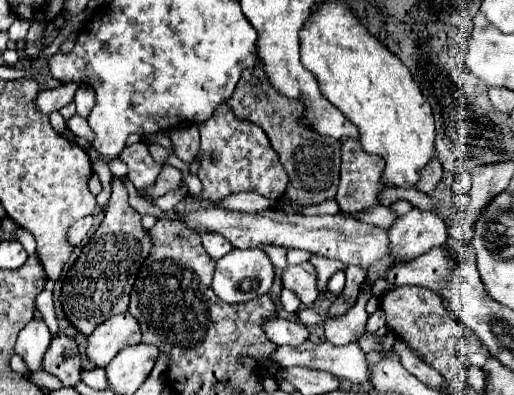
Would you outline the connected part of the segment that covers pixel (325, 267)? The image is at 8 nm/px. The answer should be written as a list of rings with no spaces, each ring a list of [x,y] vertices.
[[[312,256],[310,264],[314,264],[316,272],[318,272],[318,284],[320,284],[320,292],[326,292],[326,282],[328,278],[340,270],[340,268],[346,268],[344,264],[340,264],[338,260],[328,260],[328,258],[322,258],[322,256]]]

